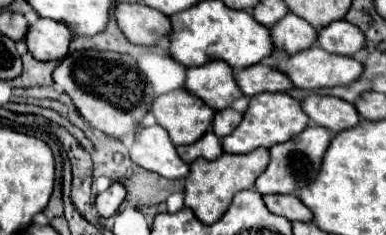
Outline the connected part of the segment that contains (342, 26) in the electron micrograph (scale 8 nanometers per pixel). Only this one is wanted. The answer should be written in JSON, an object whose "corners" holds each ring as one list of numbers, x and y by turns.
{"corners":[[345,19,335,21,327,27,321,27,317,31,317,43,329,53,347,55,347,57,353,57,357,51,365,47,363,33,359,31,359,27,353,27]]}

